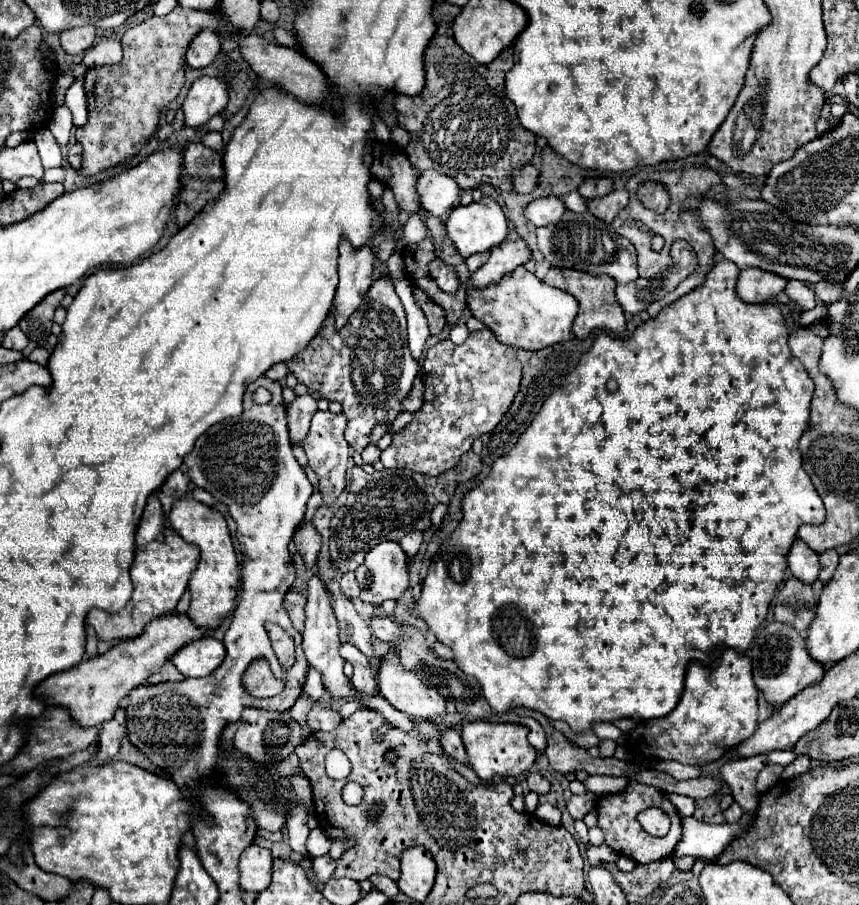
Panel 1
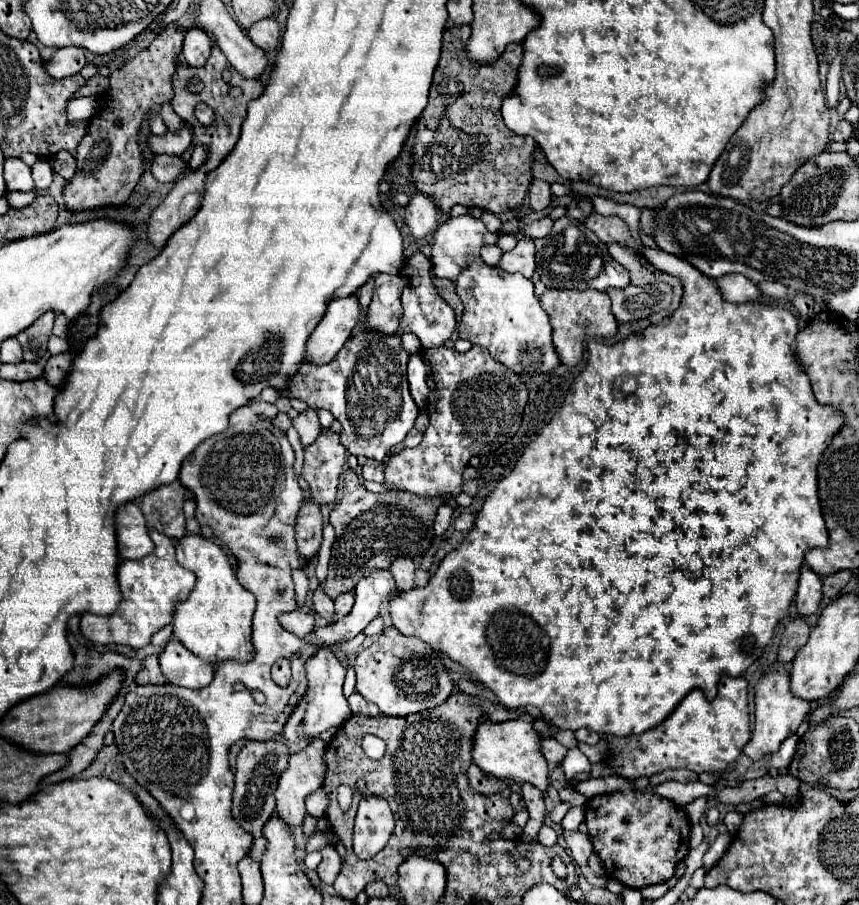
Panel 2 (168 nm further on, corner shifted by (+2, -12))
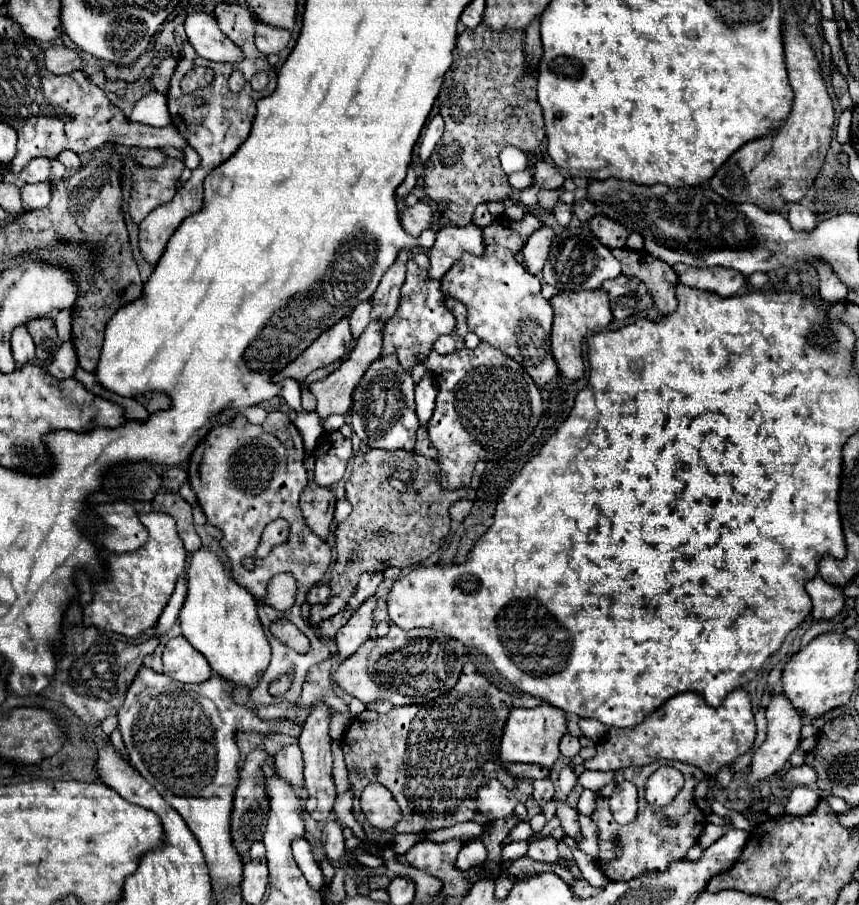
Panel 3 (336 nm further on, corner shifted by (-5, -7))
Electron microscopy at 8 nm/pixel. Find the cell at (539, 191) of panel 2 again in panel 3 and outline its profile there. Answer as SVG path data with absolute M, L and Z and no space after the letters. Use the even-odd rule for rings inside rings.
M540 189L540 193L538 193L538 205L542 209L550 211L556 205L558 195L560 195L560 191L556 191L556 189Z

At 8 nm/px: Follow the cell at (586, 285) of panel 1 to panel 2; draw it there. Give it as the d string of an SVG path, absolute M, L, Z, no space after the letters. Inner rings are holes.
M545 290L541 296L541 306L551 318L553 326L553 346L559 354L561 364L573 368L583 358L585 338L613 338L617 332L617 320L611 314L611 300L599 290Z

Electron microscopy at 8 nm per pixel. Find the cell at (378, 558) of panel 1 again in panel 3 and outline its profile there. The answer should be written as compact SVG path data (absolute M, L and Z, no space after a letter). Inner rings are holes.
M370 595L364 599L364 603L356 609L356 613L348 619L346 625L342 625L336 633L336 645L342 659L350 657L358 651L358 647L370 637L370 631L374 627L374 609L376 609L376 597Z

